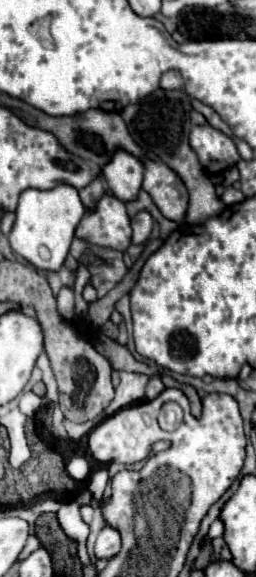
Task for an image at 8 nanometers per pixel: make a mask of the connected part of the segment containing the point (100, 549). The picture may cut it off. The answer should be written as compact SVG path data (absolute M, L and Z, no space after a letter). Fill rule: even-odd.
M106 525L96 539L96 557L98 559L102 559L102 557L110 559L118 551L120 551L120 533L114 527Z

